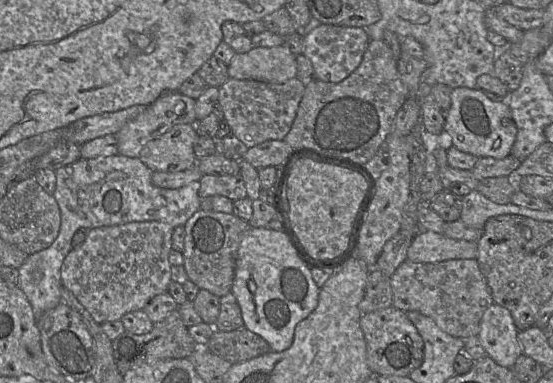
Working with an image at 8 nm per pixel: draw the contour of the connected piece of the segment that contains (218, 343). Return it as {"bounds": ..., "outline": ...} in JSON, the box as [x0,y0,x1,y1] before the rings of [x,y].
{"bounds":[198,326,271,364],"outline":[[[244,326],[229,332],[215,330],[207,345],[198,347],[207,347],[211,353],[227,360],[231,364],[246,362],[271,351],[269,344],[261,336]]]}

